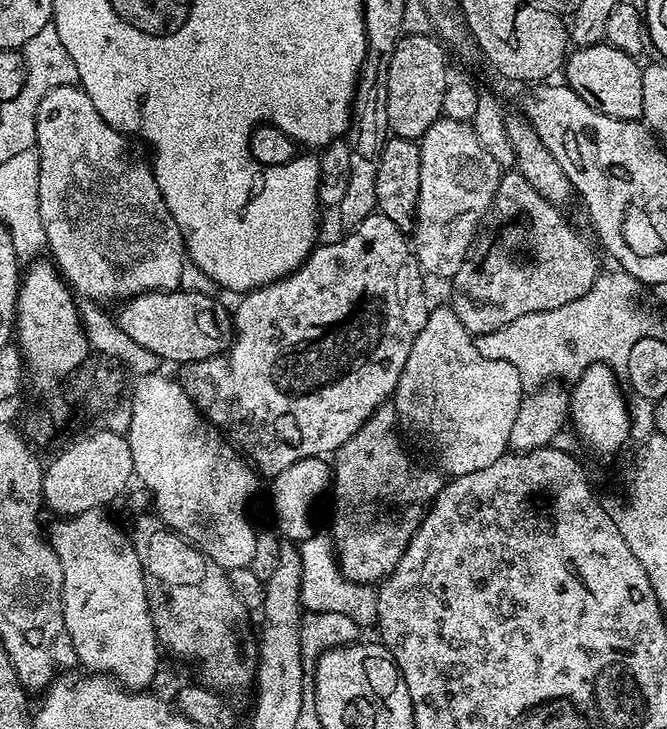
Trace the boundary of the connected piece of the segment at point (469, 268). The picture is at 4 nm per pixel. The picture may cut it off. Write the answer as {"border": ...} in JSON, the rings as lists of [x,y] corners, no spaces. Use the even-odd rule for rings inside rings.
{"border":[[[508,170],[501,175],[491,213],[485,219],[471,252],[462,266],[458,266],[458,274],[450,278],[450,284],[456,287],[450,307],[454,314],[458,314],[458,322],[462,322],[462,326],[466,326],[474,338],[502,330],[502,326],[510,326],[514,318],[522,318],[531,312],[558,310],[558,306],[574,302],[572,296],[576,296],[576,288],[572,288],[572,272],[568,272],[568,256],[556,256],[556,213],[559,210],[557,205],[542,198],[522,173]],[[524,248],[533,252],[532,260],[520,257]]]}

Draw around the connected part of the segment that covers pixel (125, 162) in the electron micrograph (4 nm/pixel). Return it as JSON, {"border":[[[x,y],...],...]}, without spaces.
{"border":[[[79,86],[50,90],[50,94],[42,98],[42,106],[38,106],[35,147],[38,158],[41,160],[38,177],[38,205],[41,211],[41,225],[45,227],[46,232],[47,251],[69,287],[79,297],[88,298],[99,304],[108,304],[106,302],[112,302],[115,298],[123,302],[147,291],[175,291],[181,285],[179,283],[182,280],[184,264],[186,265],[184,235],[180,232],[178,222],[174,222],[174,214],[170,214],[162,198],[162,190],[158,190],[158,182],[152,173],[151,163],[147,159],[139,160],[131,143],[133,144],[133,141],[125,133],[110,126],[106,118],[102,118],[102,114],[94,110],[94,102],[90,102],[90,98]]]}

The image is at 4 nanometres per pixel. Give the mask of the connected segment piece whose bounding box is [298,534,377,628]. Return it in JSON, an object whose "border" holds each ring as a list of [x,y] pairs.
{"border":[[[314,534],[299,543],[300,561],[302,562],[302,590],[300,604],[309,612],[335,612],[348,616],[361,628],[373,627],[377,618],[377,600],[375,589],[371,585],[354,583],[342,575],[336,561],[331,539]]]}

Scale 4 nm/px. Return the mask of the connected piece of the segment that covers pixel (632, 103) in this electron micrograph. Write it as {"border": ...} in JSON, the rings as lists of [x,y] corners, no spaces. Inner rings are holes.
{"border":[[[607,42],[576,48],[563,69],[563,79],[569,88],[594,110],[619,120],[639,121],[642,117],[642,68],[637,57],[618,50]]]}

